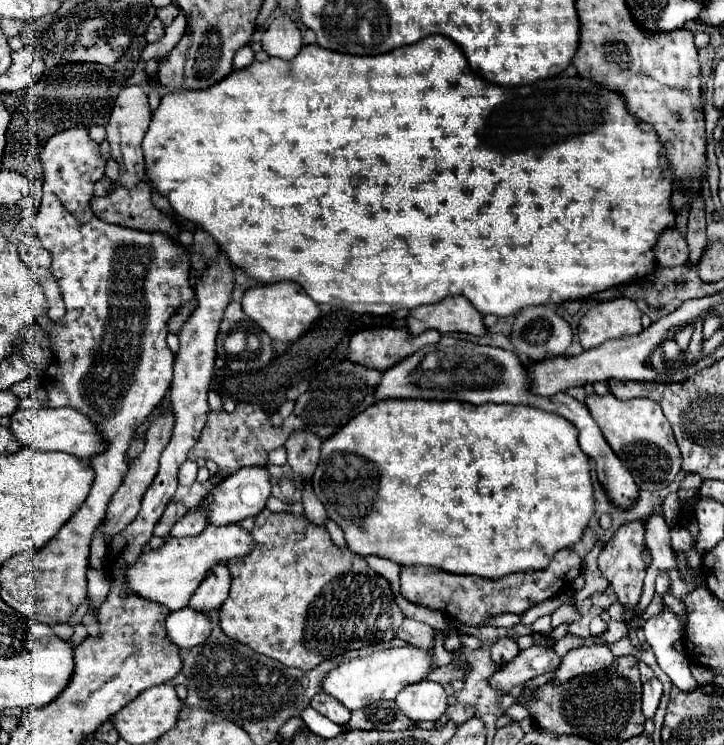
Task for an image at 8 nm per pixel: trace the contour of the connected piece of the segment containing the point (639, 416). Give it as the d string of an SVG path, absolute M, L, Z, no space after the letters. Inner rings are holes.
M589 394L585 398L585 406L599 424L607 444L623 460L625 468L631 472L641 490L663 490L677 478L677 474L681 472L681 454L659 404L647 398L619 400L611 394Z

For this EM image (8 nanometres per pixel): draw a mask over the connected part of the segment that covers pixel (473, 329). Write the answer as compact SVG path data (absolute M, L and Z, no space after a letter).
M453 296L441 300L439 304L423 304L423 308L409 310L407 316L407 330L415 336L429 328L439 330L441 334L447 332L465 332L473 336L487 334L483 326L483 316L471 308L469 300L463 296Z

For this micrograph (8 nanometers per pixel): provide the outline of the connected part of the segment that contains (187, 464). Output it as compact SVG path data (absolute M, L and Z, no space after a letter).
M185 460L183 466L179 468L179 484L181 486L191 486L197 476L197 464L193 460Z

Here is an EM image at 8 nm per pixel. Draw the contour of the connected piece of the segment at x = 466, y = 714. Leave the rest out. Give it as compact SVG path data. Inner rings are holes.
M455 702L447 708L447 718L453 720L457 726L463 724L465 720L473 718L475 716L475 706L469 706L469 704L463 704L463 702Z

